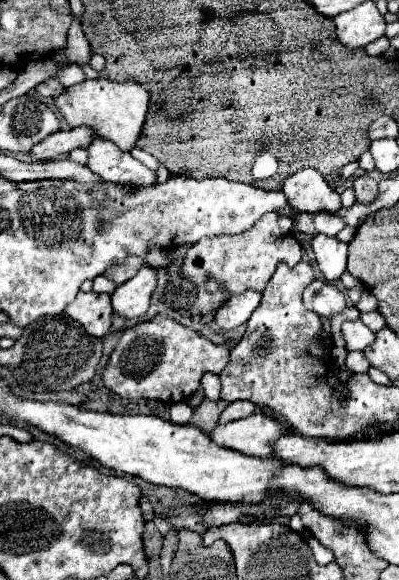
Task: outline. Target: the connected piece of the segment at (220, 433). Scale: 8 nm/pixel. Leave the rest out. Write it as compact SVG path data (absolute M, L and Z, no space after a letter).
M262 412L224 426L216 426L216 430L210 432L218 446L262 458L272 458L274 442L286 434L290 432L284 424L270 416L264 416Z

